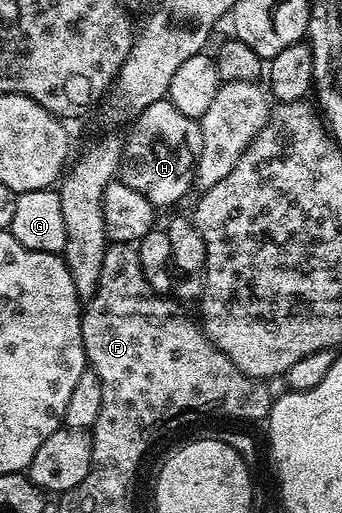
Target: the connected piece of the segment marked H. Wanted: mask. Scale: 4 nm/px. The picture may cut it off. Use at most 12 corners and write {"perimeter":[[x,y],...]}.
{"perimeter":[[169,98],[137,112],[117,182],[156,209],[194,182],[198,123]]}

